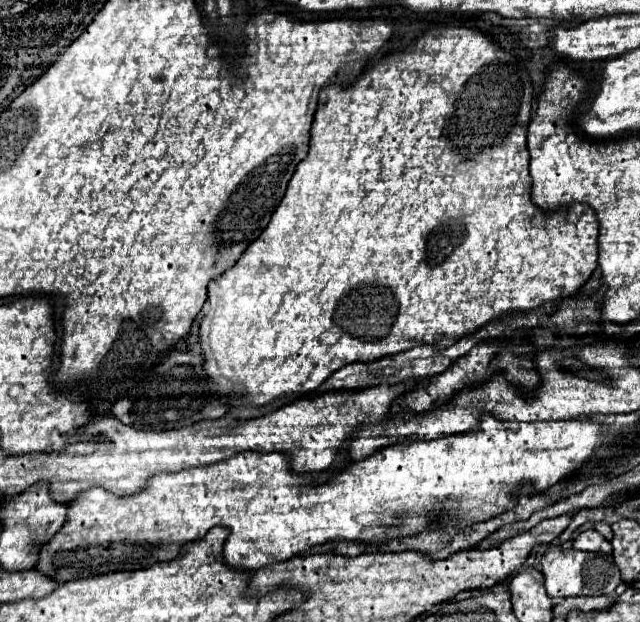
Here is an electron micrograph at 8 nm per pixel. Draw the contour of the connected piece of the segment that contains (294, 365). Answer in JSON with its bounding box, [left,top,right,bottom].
[200,25,598,407]

